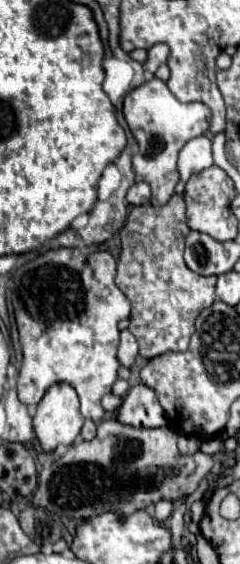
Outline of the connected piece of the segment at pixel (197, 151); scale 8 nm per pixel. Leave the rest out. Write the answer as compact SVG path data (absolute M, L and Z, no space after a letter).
M201 135L185 143L185 147L179 151L179 175L183 185L191 175L207 169L213 165L213 155L211 155L211 139Z

